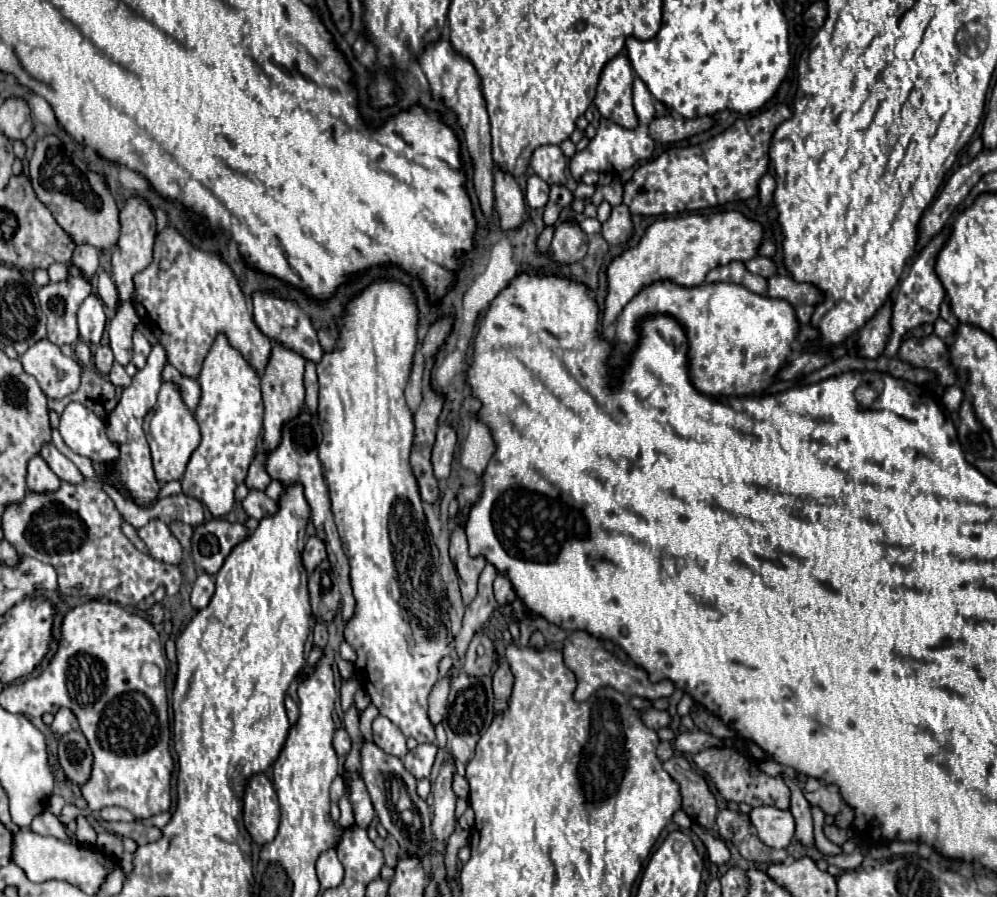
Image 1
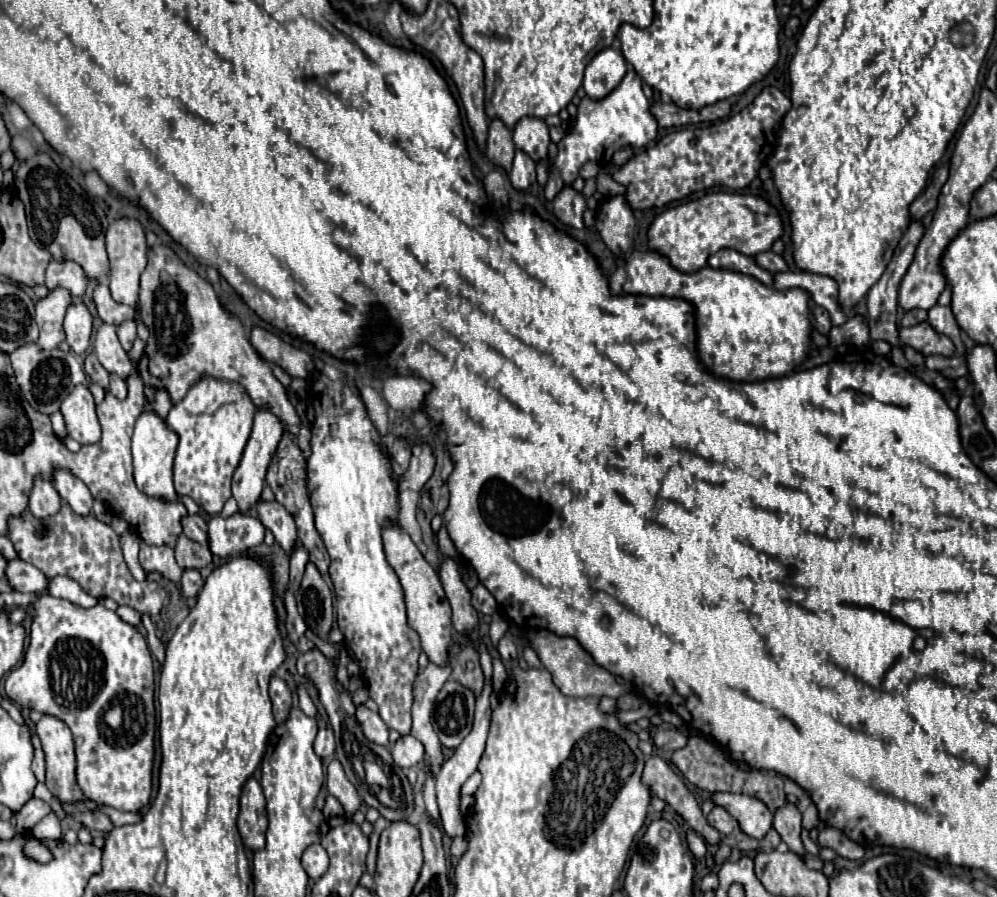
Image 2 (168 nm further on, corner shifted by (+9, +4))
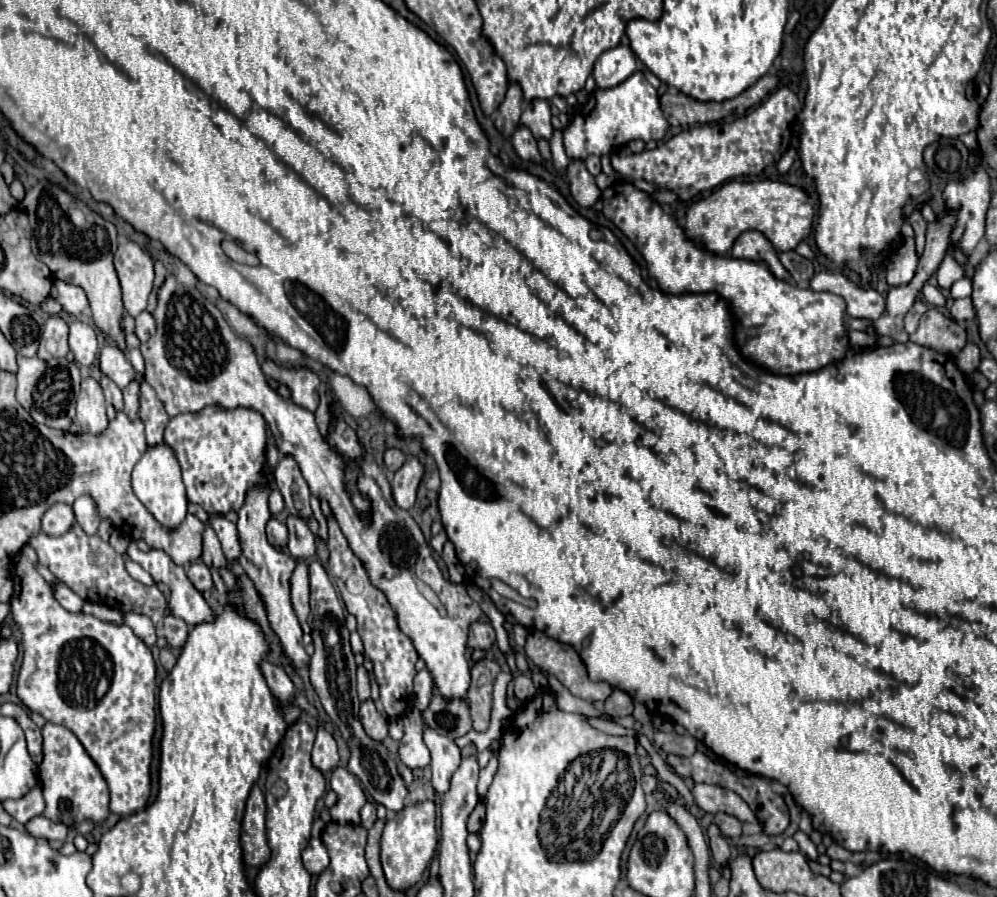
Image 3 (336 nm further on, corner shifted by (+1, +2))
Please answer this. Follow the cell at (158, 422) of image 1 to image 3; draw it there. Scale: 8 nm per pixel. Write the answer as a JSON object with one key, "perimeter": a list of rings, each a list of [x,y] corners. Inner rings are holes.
{"perimeter":[[[166,442],[158,446],[148,446],[146,454],[134,466],[132,488],[138,500],[150,510],[150,514],[168,528],[176,528],[188,514],[188,498],[186,498],[186,488],[182,482],[180,466],[178,466],[178,460],[174,458],[174,450],[170,450]]]}

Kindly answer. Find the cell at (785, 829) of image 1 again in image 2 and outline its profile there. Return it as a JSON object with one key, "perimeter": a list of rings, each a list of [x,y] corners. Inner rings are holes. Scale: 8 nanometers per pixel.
{"perimeter":[[[714,792],[712,802],[724,806],[740,824],[740,828],[752,838],[764,838],[764,834],[772,828],[772,812],[760,800],[744,794],[732,792]]]}

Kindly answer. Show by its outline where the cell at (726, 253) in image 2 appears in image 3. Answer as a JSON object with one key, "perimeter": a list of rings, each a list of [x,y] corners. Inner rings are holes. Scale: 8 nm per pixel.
{"perimeter":[[[754,230],[744,232],[734,242],[734,246],[730,250],[730,256],[750,260],[750,262],[760,262],[762,260],[778,280],[786,280],[790,276],[786,272],[786,268],[780,264],[778,252],[772,248],[772,244],[760,232],[754,232]]]}

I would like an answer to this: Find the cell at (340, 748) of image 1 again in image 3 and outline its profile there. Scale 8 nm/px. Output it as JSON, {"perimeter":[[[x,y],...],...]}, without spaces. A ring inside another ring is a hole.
{"perimeter":[[[320,724],[316,732],[314,750],[312,750],[312,762],[322,772],[338,766],[338,746],[336,746],[336,740]]]}

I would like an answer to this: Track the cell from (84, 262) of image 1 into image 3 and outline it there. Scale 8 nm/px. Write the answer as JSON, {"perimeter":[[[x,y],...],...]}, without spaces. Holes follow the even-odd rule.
{"perimeter":[[[54,280],[54,286],[52,286],[52,294],[50,296],[54,300],[58,300],[68,314],[74,314],[74,316],[82,314],[88,308],[86,292],[80,286],[74,286],[70,282]]]}

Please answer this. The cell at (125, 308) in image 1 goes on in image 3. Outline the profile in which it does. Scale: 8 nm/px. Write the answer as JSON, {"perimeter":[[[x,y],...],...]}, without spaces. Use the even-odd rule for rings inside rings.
{"perimeter":[[[112,344],[104,346],[100,352],[100,370],[108,378],[112,378],[120,388],[126,388],[130,382],[142,382],[142,376],[134,370],[130,360],[124,356],[124,352]]]}

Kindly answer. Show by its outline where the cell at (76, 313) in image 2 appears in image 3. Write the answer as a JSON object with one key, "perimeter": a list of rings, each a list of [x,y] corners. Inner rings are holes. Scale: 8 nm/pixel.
{"perimeter":[[[74,320],[70,324],[70,350],[74,352],[74,358],[80,366],[90,366],[96,360],[96,352],[98,352],[98,340],[96,340],[96,332],[90,324]]]}

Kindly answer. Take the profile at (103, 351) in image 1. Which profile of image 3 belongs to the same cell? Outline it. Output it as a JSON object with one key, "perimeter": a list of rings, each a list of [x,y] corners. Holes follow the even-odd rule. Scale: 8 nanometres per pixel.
{"perimeter":[[[102,376],[100,386],[102,386],[102,390],[104,390],[106,400],[108,400],[116,410],[122,410],[122,390],[120,390],[118,386],[114,386],[114,382],[110,382],[110,378],[106,378],[106,376]]]}

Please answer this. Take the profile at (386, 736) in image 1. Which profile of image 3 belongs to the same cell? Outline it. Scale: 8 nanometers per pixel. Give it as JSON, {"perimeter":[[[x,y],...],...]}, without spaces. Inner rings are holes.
{"perimeter":[[[372,700],[362,702],[362,706],[360,706],[360,722],[362,722],[366,734],[372,740],[382,742],[384,738],[388,738],[388,720],[382,718],[382,714],[376,710]]]}

